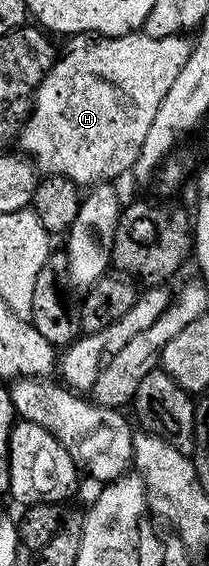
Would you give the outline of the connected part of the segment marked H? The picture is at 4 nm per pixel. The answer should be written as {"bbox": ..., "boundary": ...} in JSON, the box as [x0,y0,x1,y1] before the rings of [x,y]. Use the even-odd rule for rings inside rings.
{"bbox":[17,32,192,188],"boundary":[[[132,32],[130,34],[117,34],[114,36],[103,36],[98,40],[88,40],[83,36],[75,36],[70,39],[71,42],[67,46],[67,51],[62,51],[61,56],[56,57],[55,63],[49,68],[48,74],[41,80],[39,86],[34,92],[34,99],[31,104],[31,113],[27,117],[22,130],[17,137],[17,146],[26,157],[35,163],[36,167],[43,174],[60,174],[61,176],[69,176],[69,180],[78,182],[80,187],[87,188],[92,184],[107,184],[118,174],[123,174],[132,169],[137,160],[137,156],[141,152],[141,144],[145,144],[145,136],[149,132],[149,124],[153,124],[153,115],[156,114],[157,108],[161,104],[161,100],[165,97],[165,92],[169,92],[169,88],[173,85],[173,79],[177,76],[177,72],[181,72],[181,68],[185,68],[185,60],[189,60],[192,39],[187,36],[171,34],[165,38],[154,38],[146,32]]]}

